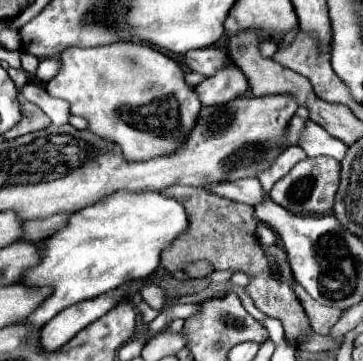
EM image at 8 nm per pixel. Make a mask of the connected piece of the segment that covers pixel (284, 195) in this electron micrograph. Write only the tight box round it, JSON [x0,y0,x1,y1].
[269,158,339,214]

